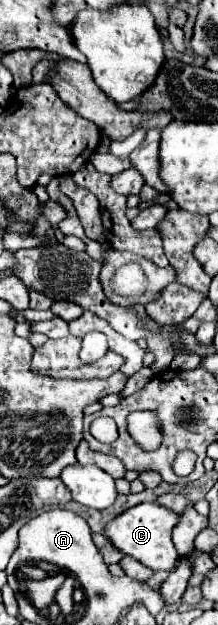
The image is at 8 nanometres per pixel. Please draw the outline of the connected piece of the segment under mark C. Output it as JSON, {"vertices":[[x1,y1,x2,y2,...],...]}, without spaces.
{"vertices":[[145,502,145,504,139,504,131,510,123,512,115,520,111,520,107,524,105,532,111,538,111,542,123,554,139,560,147,568,151,568,151,570,171,570,171,568,175,568,175,564,179,560,179,554,177,554,175,544,171,540,171,532,177,524,179,524,179,516,175,512,167,510,165,506,161,506,157,502]]}

